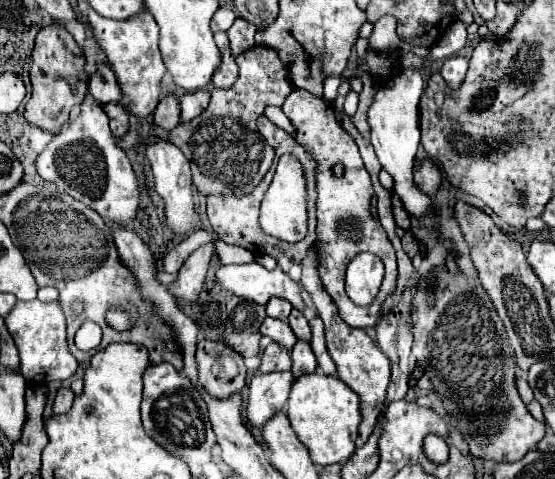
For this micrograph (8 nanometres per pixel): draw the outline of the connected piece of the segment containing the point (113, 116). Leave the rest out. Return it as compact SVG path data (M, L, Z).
M110 102L110 104L100 104L102 110L108 114L110 118L110 130L114 136L124 136L126 130L128 130L128 120L130 120L130 114L126 112L126 108L118 102Z

